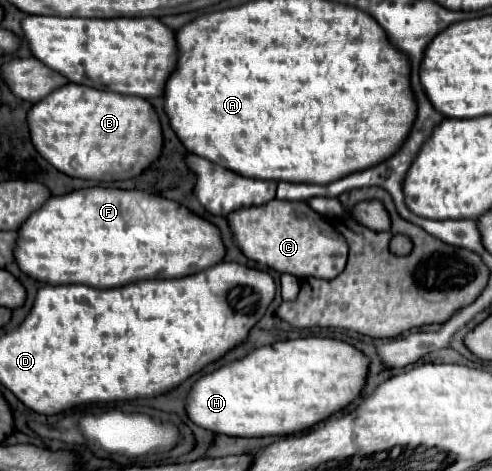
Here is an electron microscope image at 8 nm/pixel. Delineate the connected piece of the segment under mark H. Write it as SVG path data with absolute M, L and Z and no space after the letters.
M297 338L261 346L247 356L227 362L225 366L203 374L189 390L185 400L185 412L189 420L205 430L227 436L289 436L311 428L325 420L329 414L345 408L363 388L369 360L353 346L331 338Z

